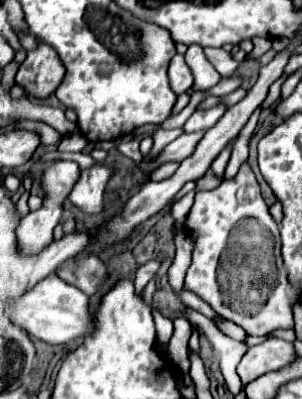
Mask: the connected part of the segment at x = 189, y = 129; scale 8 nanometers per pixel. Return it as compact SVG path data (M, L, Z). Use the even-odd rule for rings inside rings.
M218 103L206 111L194 111L192 117L186 121L184 125L184 131L186 133L194 133L194 131L206 131L210 129L212 125L216 125L216 121L224 115L226 111L226 105L224 103Z

